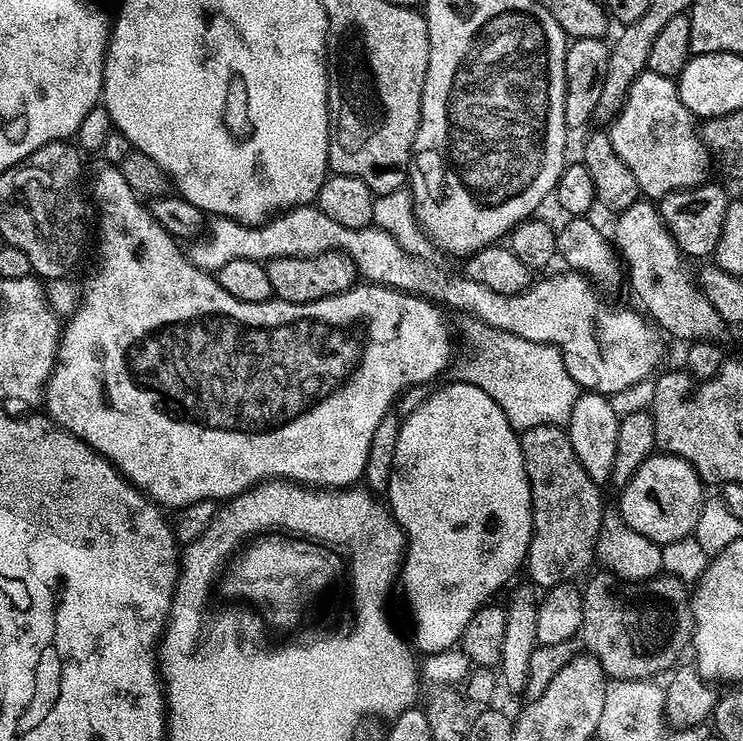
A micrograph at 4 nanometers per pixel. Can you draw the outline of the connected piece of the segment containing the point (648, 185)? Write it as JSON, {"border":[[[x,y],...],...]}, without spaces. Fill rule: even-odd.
{"border":[[[645,70],[630,86],[628,97],[620,107],[618,115],[610,122],[607,134],[618,158],[622,158],[626,166],[630,166],[630,174],[638,178],[640,191],[648,198],[663,198],[679,188],[697,188],[709,179],[708,171],[714,168],[707,146],[700,141],[697,121],[682,102],[677,81],[671,76]]]}

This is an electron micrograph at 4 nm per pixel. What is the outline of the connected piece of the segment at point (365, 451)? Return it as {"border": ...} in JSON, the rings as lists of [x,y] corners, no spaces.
{"border":[[[107,162],[101,163],[101,165],[101,168],[92,176],[92,192],[90,188],[91,199],[92,196],[96,199],[96,208],[100,211],[100,261],[96,264],[96,273],[89,278],[88,285],[82,288],[82,299],[79,301],[76,311],[67,317],[66,323],[63,325],[56,367],[52,369],[52,376],[48,379],[48,387],[45,388],[42,397],[43,403],[45,405],[48,403],[47,415],[70,435],[85,440],[94,451],[106,457],[120,471],[120,475],[128,483],[135,488],[139,488],[149,500],[165,509],[179,510],[187,508],[189,504],[197,504],[203,500],[227,502],[232,497],[247,492],[249,488],[255,488],[257,484],[263,484],[265,480],[286,480],[311,486],[317,490],[343,490],[355,485],[363,477],[366,458],[370,454],[370,442],[374,438],[374,430],[378,430],[378,422],[382,422],[382,418],[393,411],[398,397],[407,393],[411,384],[424,384],[427,380],[434,379],[448,363],[450,363],[449,365],[453,363],[452,340],[448,337],[448,328],[444,325],[443,318],[440,317],[441,309],[433,301],[425,300],[423,296],[413,296],[410,292],[398,292],[395,288],[386,288],[371,282],[361,283],[359,286],[349,288],[346,292],[339,292],[336,296],[328,296],[324,300],[315,300],[309,304],[288,304],[285,300],[275,298],[261,304],[242,302],[238,298],[234,298],[234,294],[226,294],[226,290],[222,290],[222,286],[216,281],[213,273],[194,266],[185,253],[184,256],[180,253],[181,245],[153,218],[151,211],[142,203],[141,197],[137,196],[134,190],[130,190],[130,186],[126,186],[126,178],[122,178],[117,165]]]}

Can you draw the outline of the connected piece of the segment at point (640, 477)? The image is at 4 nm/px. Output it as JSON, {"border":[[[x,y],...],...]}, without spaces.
{"border":[[[654,454],[630,478],[628,485],[619,493],[618,505],[621,517],[638,532],[652,539],[658,545],[666,545],[678,539],[691,537],[696,530],[696,523],[704,510],[706,499],[706,485],[700,479],[700,475],[694,470],[690,462],[686,462],[677,456],[667,454]]]}

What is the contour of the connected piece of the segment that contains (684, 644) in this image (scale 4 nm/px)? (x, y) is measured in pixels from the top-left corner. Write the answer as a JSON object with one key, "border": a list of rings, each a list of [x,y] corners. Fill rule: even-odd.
{"border":[[[608,570],[600,571],[582,588],[582,640],[584,636],[584,644],[588,647],[585,649],[604,665],[605,677],[612,680],[652,680],[675,669],[681,663],[680,655],[689,651],[692,642],[694,625],[689,585],[667,574],[629,582]]]}

